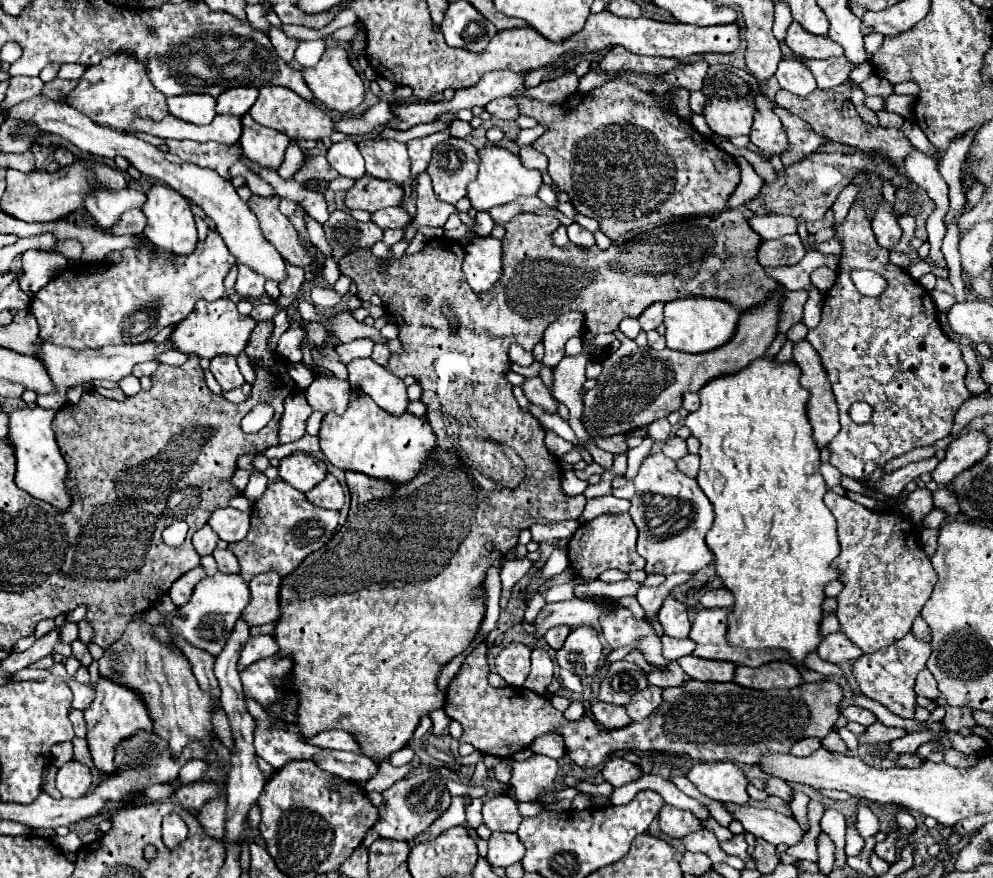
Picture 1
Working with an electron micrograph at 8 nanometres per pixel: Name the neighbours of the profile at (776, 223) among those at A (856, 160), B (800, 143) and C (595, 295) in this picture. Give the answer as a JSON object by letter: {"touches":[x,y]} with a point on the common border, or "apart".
{"A":{"touches":[775,213]},"B":"apart","C":{"touches":[754,230]}}

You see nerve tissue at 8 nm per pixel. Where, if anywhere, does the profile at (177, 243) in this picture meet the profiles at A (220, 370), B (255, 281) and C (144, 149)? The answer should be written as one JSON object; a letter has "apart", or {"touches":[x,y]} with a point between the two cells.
{"A":"apart","B":"apart","C":{"touches":[175,190]}}

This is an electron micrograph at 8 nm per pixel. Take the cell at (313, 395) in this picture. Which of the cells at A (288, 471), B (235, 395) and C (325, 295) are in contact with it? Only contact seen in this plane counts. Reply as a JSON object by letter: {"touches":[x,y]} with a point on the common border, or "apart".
{"A":"apart","B":"apart","C":"apart"}

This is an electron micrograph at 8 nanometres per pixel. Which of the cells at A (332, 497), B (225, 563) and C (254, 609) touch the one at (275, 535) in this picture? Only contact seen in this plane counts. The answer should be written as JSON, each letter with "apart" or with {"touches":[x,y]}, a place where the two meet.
{"A":{"touches":[319,506]},"B":{"touches":[236,557]},"C":{"touches":[264,572]}}

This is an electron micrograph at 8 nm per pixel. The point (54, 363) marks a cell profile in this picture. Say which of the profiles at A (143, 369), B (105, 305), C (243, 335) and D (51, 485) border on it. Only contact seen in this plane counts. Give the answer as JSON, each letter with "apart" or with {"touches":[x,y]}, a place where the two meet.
{"A":{"touches":[141,362]},"B":{"touches":[94,348]},"C":{"touches":[173,344]},"D":{"touches":[45,408]}}

